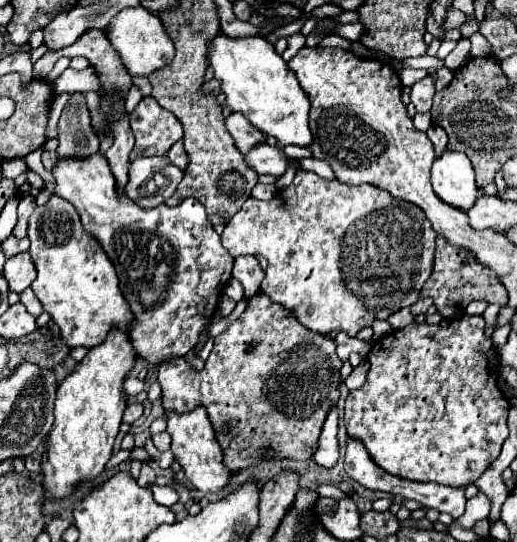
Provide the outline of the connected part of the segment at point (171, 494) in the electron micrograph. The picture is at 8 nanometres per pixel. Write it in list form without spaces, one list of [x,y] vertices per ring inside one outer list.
[[[152,485],[152,487],[150,487],[150,491],[154,493],[156,503],[160,503],[160,505],[172,507],[174,503],[178,503],[178,501],[180,501],[180,495],[178,495],[178,491],[176,491],[174,487],[158,487],[158,485]]]

